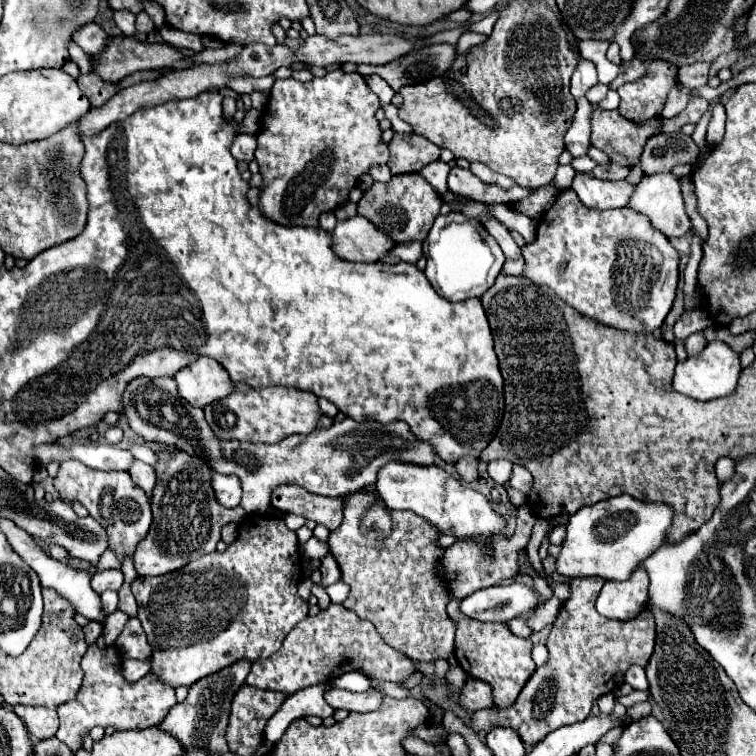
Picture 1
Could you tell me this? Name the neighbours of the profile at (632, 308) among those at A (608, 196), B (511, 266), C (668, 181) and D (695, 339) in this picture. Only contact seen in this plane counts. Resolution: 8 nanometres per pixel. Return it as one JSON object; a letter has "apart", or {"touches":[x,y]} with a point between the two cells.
{"A":{"touches":[593,208]},"B":{"touches":[524,264]},"C":{"touches":[650,221]},"D":"apart"}

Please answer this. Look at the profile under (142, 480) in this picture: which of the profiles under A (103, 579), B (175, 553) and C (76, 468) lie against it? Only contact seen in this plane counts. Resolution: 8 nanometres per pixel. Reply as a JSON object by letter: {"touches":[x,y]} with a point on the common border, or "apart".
{"A":"apart","B":{"touches":[155,481]},"C":{"touches":[137,484]}}

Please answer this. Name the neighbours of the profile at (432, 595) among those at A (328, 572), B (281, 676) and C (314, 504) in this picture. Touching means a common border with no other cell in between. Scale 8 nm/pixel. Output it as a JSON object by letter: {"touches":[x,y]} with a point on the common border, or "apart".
{"A":{"touches":[336,564]},"B":{"touches":[378,633]},"C":{"touches":[342,517]}}

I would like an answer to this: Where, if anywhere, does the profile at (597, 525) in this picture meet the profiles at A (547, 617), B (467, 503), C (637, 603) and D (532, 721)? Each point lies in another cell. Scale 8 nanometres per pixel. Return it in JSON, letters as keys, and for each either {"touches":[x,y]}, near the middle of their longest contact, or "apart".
{"A":"apart","B":"apart","C":{"touches":[627,578]},"D":{"touches":[590,577]}}

